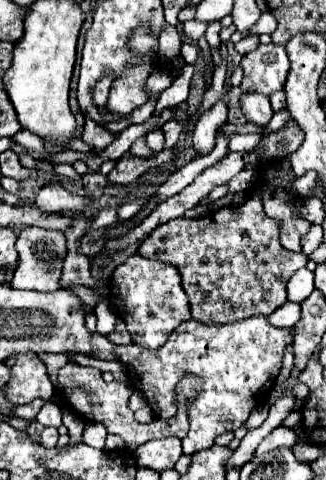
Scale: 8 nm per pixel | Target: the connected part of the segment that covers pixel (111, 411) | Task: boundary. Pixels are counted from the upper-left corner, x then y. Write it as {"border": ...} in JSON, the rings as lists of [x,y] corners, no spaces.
{"border":[[[65,364],[61,370],[59,370],[59,388],[57,388],[57,402],[75,412],[79,412],[87,422],[101,422],[109,434],[119,434],[125,444],[135,450],[137,446],[153,440],[153,438],[165,438],[165,436],[177,436],[177,438],[185,438],[187,432],[189,432],[189,420],[187,420],[187,400],[191,400],[197,392],[197,388],[201,386],[201,380],[197,376],[185,376],[181,382],[179,382],[179,392],[183,400],[179,400],[181,408],[177,412],[175,418],[171,420],[162,420],[154,418],[151,424],[139,424],[135,422],[133,418],[133,412],[129,410],[129,399],[133,392],[133,389],[126,382],[105,382],[101,378],[101,372],[95,370],[95,368],[85,368],[85,366],[79,366],[79,364]]]}

